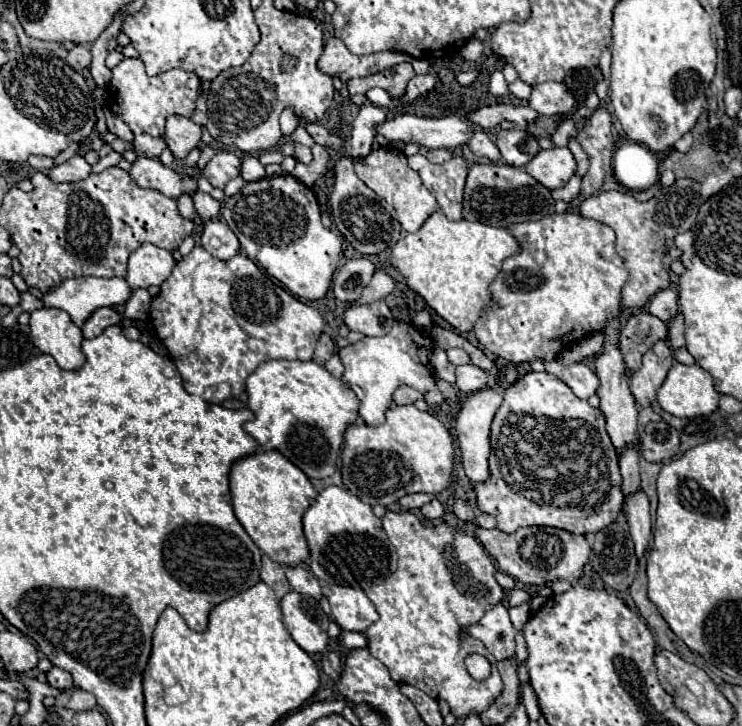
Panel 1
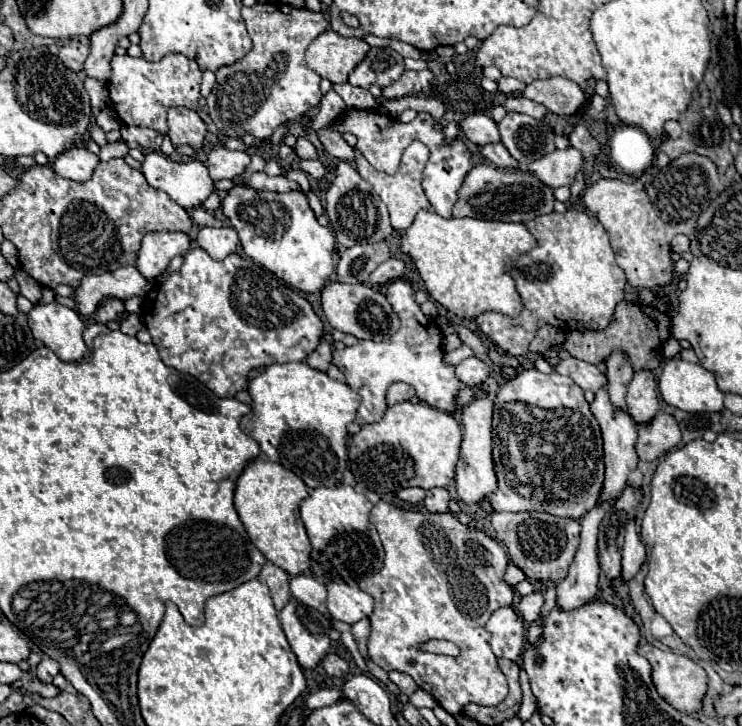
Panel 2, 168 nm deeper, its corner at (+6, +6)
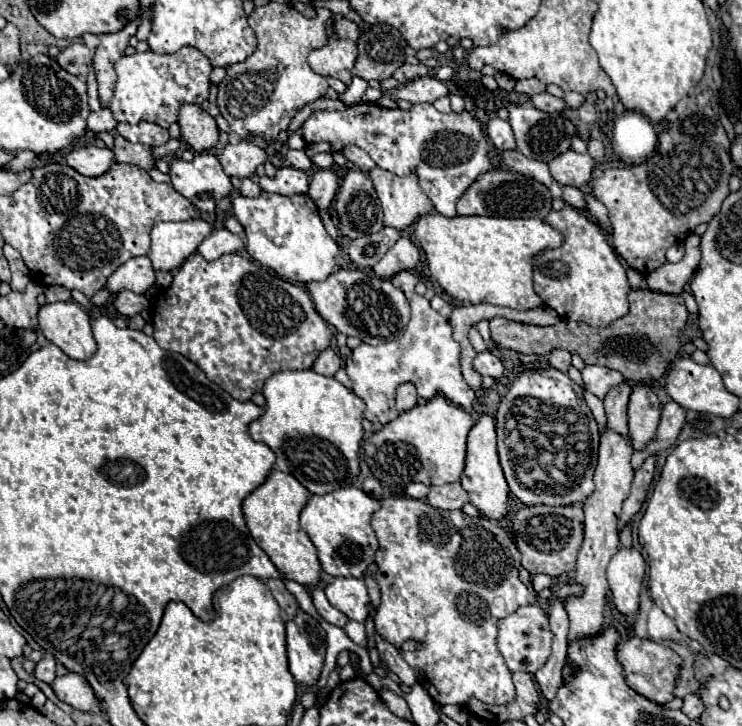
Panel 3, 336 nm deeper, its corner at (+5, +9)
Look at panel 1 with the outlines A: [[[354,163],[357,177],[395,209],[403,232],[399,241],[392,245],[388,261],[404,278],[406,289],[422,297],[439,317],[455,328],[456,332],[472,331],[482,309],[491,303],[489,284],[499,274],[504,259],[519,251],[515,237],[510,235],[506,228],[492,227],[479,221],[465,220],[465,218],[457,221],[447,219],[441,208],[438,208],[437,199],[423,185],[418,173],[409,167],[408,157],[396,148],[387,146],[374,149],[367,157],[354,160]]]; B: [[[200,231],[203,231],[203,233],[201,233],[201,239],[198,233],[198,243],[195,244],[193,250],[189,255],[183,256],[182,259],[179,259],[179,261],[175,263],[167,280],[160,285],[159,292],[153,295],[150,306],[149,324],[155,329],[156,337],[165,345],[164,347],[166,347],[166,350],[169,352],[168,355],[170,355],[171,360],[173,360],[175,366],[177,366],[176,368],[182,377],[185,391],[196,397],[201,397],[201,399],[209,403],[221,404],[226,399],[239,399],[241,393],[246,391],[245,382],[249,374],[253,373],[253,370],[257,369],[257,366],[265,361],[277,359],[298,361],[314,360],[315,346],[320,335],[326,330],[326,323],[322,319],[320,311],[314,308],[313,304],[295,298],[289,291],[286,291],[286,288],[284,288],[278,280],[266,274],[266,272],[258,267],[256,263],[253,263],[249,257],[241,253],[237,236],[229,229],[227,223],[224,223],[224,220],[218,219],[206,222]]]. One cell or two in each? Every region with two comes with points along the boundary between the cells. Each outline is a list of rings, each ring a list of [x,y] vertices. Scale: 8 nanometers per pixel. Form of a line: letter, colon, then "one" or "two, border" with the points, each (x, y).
A: two, border (438, 208), (415, 231), (403, 231)
B: two, border (198, 241), (207, 251), (223, 260), (228, 259), (237, 252), (240, 253)

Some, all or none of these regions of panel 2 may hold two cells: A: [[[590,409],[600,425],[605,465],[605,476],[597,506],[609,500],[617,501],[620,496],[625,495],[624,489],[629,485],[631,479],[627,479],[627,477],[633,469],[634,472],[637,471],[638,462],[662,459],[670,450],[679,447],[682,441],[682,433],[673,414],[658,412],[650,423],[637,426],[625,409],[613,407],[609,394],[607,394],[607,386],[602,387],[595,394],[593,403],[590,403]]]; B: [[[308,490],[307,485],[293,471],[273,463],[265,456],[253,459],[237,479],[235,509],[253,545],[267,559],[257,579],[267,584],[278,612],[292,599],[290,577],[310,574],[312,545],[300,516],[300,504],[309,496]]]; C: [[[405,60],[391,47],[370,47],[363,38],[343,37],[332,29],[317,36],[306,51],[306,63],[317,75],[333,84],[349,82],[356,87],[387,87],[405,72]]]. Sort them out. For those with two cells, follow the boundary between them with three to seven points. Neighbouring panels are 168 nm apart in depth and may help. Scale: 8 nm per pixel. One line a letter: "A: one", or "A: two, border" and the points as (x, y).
A: two, border (638, 426), (634, 450), (640, 460)
B: two, border (267, 562), (272, 562), (278, 566), (289, 578)
C: two, border (370, 47), (364, 57), (350, 71), (347, 76), (348, 81)

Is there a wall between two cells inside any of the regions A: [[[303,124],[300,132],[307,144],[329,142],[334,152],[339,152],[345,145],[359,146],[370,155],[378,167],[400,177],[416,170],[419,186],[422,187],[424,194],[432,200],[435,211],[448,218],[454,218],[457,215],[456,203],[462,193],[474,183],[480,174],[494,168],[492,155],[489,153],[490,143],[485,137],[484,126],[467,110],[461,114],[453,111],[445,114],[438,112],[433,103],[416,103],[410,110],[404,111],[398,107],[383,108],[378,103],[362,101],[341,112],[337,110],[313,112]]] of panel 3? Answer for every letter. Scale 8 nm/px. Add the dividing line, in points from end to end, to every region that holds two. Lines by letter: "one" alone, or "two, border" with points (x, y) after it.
A: one

